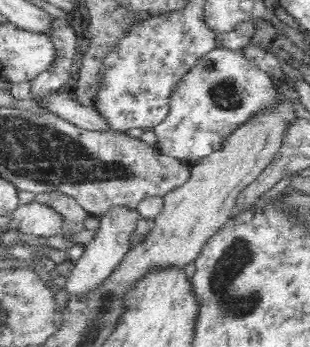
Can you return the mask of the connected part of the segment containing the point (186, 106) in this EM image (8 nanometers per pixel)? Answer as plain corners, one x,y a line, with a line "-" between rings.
218,46
196,63
176,82
167,116
152,129
157,136
157,152
190,167
221,150
227,138
257,112
273,109
278,102
283,102
271,77
237,50

